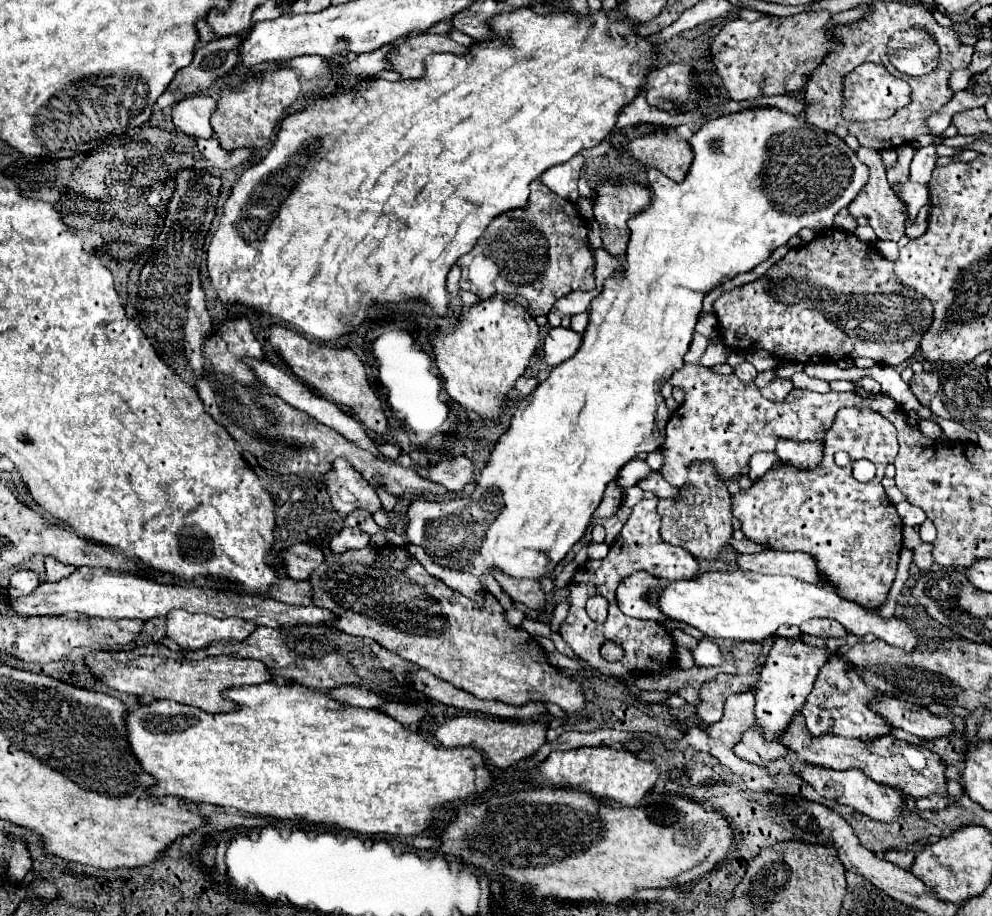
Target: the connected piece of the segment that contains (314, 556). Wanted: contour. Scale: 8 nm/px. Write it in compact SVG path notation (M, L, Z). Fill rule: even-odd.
M295 544L285 550L285 570L295 580L309 580L313 570L325 562L325 548L315 544Z

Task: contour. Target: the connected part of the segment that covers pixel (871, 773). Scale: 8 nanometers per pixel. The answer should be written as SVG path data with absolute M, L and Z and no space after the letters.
M797 716L797 720L795 720L795 724L791 724L791 732L787 732L787 740L783 740L783 744L789 750L797 752L801 760L807 760L817 766L833 768L833 770L857 768L857 770L865 772L865 776L869 776L871 780L875 780L879 784L887 784L891 788L899 788L905 796L911 796L915 800L927 798L931 794L947 796L947 778L945 778L947 764L945 764L945 760L937 752L931 752L929 748L913 746L913 744L897 740L893 736L881 736L881 740L873 740L869 746L859 744L859 740L847 740L843 736L813 738L803 724L803 716Z

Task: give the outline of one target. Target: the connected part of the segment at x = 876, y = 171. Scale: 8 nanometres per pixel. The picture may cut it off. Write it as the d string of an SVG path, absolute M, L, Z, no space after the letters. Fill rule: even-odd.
M859 146L857 156L863 164L867 164L871 168L871 180L867 182L867 188L863 188L863 192L859 192L859 196L849 204L849 214L851 216L865 216L869 220L869 226L875 230L879 240L899 240L905 234L905 220L907 214L903 210L901 200L895 196L895 192L891 190L887 176L885 176L885 166L881 164L879 152L875 152L873 148L865 148Z

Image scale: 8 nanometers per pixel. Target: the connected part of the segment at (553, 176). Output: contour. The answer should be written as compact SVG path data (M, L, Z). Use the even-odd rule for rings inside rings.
M581 154L575 156L579 160L569 160L567 164L559 164L555 168L549 168L547 172L543 172L541 180L543 184L555 192L556 195L562 198L575 202L579 196L578 193L578 179L579 170L581 170Z

